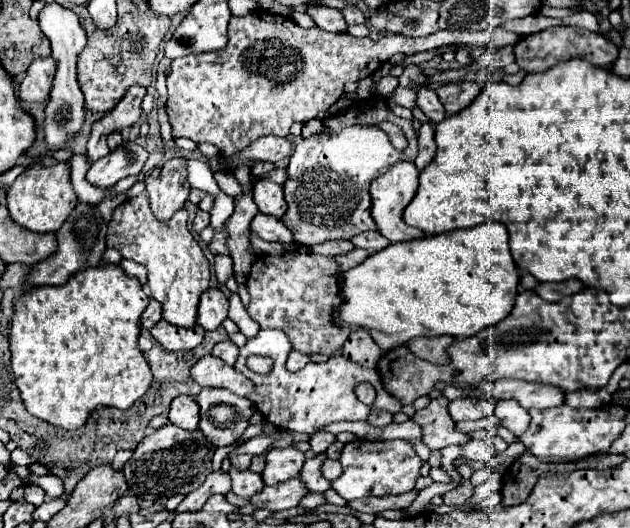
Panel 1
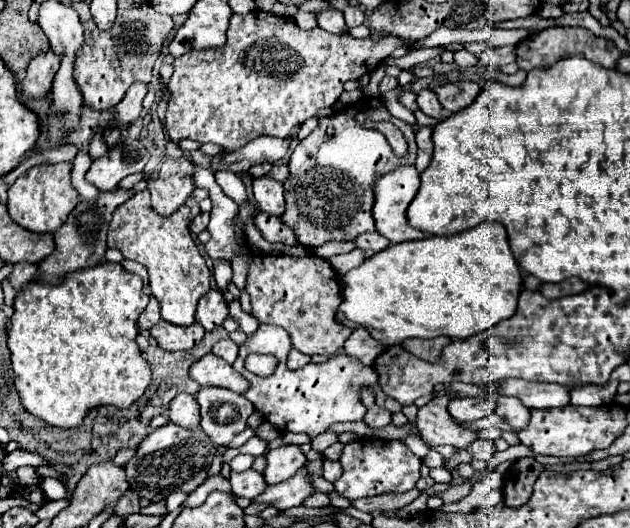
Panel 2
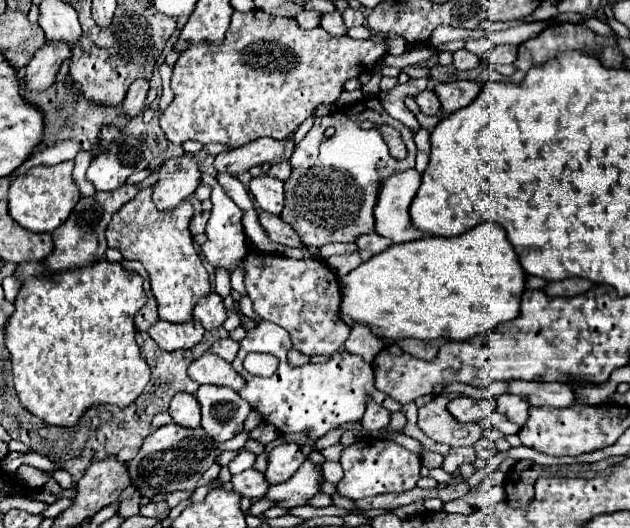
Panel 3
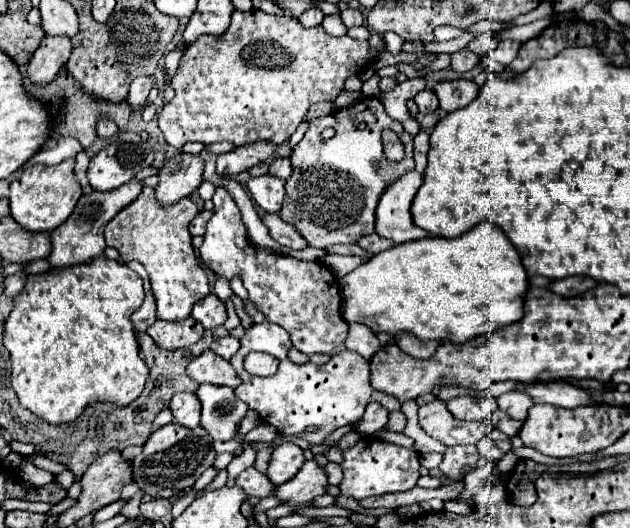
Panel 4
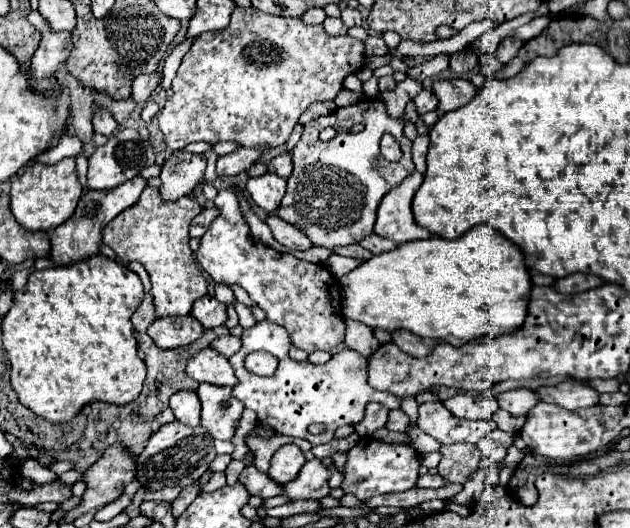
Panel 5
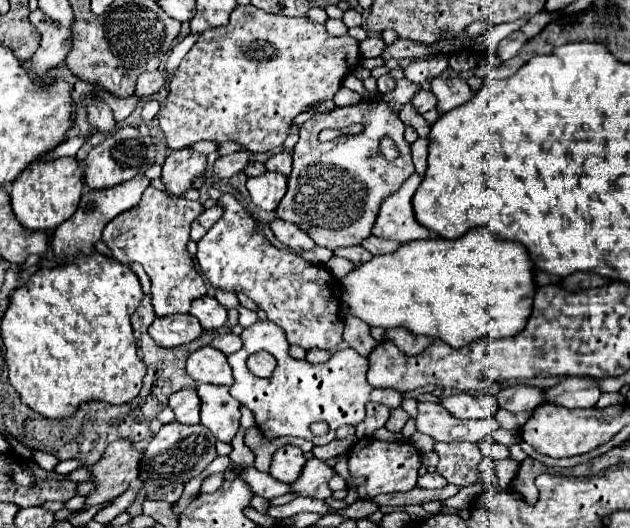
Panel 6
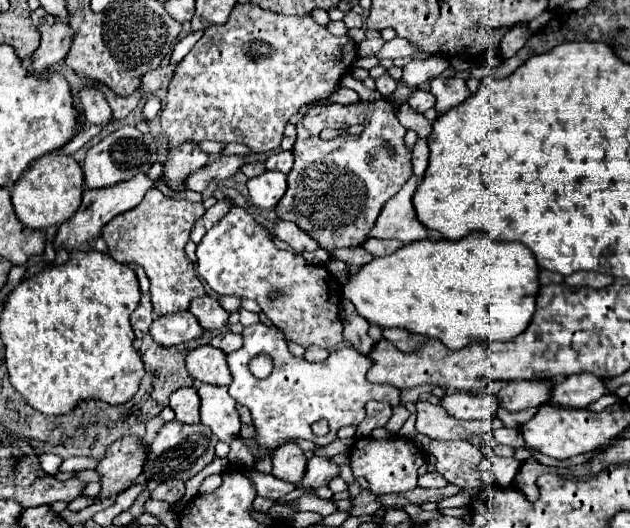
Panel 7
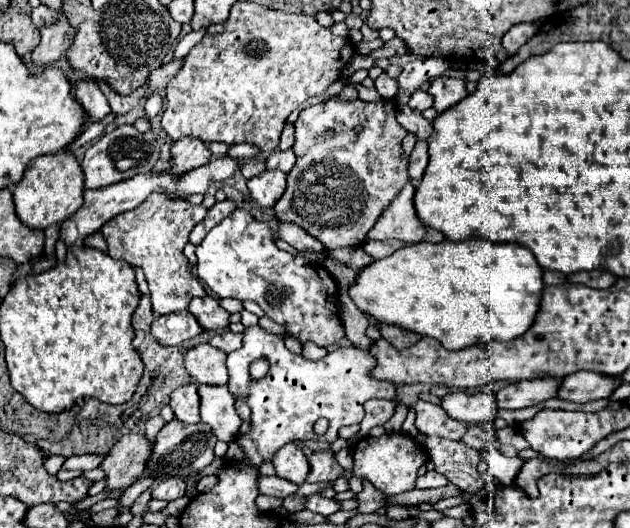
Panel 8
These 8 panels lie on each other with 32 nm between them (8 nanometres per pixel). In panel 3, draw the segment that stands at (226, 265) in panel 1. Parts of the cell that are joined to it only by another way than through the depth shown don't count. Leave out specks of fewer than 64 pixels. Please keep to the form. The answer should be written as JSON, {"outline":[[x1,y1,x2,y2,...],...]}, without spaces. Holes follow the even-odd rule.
{"outline":[[222,268,216,270,216,278,214,278,214,292,222,298,226,298,230,294,230,274]]}

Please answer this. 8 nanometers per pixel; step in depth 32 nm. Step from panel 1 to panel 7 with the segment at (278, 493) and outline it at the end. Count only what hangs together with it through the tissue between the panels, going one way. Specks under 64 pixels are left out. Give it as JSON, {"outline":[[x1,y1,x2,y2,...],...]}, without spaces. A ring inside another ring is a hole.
{"outline":[[312,456,308,460,308,470,304,480,298,486,312,486,316,490,316,496,320,498,332,498,332,490,328,488,328,482,340,474,340,466,334,464,326,456]]}

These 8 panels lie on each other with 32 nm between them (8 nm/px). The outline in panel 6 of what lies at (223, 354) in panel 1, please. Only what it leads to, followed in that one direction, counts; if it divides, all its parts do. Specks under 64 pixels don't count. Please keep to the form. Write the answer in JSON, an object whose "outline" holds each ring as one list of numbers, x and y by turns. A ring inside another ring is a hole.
{"outline":[[228,332,228,334,220,334,220,336,216,336,216,338,212,340,212,346,218,348,220,352,224,352,226,356,230,356,232,352,236,352,236,350,242,346,242,340,240,340,240,336]]}

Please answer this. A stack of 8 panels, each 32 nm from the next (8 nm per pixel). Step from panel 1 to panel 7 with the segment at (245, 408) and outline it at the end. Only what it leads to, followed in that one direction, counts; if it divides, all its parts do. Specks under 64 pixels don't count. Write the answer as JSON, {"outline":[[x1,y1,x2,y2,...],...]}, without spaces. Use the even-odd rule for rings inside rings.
{"outline":[[200,384,198,396,204,404,202,424,210,426,222,442,232,442,240,432,240,416,236,412,236,400,228,394,228,386]]}

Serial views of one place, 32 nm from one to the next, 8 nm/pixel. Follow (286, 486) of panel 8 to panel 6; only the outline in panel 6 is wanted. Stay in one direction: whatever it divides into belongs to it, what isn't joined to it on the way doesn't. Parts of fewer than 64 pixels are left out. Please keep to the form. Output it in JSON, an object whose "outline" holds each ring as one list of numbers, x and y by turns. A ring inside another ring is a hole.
{"outline":[[254,466,244,468,244,470,242,470,242,478,250,484,250,488,254,490,256,496,262,496,262,498,266,498,266,500,272,500,272,498,278,498,278,496,290,492,290,484,278,482,278,480,272,478,270,474,258,472]]}

